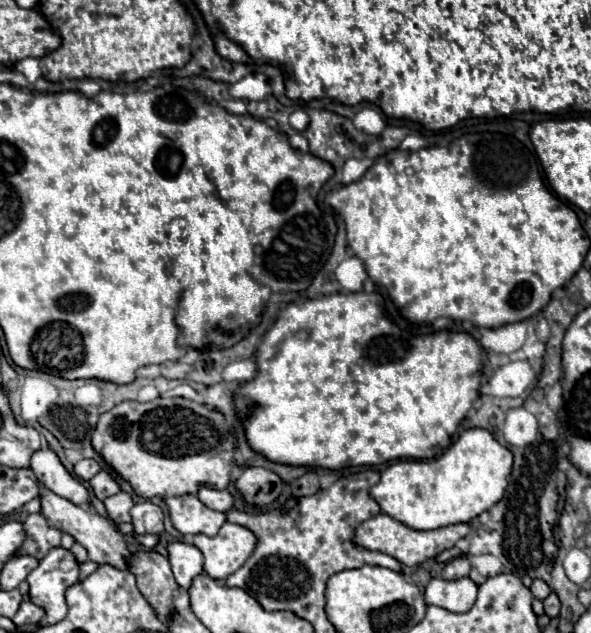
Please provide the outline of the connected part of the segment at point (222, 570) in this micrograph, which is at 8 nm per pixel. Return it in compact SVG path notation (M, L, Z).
M224 522L214 538L196 534L192 544L204 556L204 572L220 582L248 560L252 548L256 548L256 536L252 536L252 532L248 532L244 526Z

